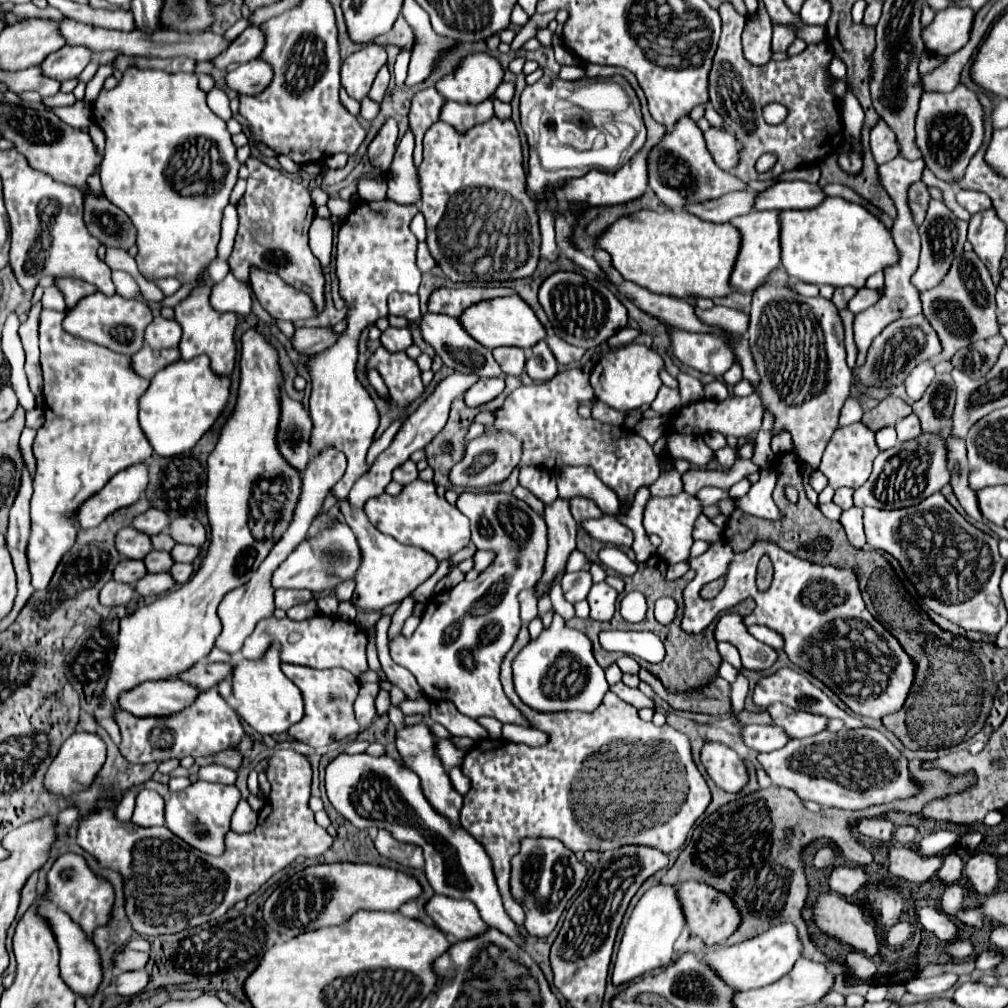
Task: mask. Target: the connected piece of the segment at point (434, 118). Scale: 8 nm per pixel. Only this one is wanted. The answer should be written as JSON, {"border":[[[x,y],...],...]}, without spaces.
{"border":[[[427,87],[423,91],[417,91],[413,101],[411,101],[411,109],[409,109],[409,127],[415,133],[415,165],[421,163],[423,159],[423,149],[421,149],[421,141],[425,131],[439,121],[439,113],[443,107],[445,99],[437,93],[435,87]]]}

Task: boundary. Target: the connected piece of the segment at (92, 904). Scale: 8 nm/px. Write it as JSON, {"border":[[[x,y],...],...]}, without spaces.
{"border":[[[75,853],[61,855],[53,863],[47,881],[49,881],[49,893],[45,897],[49,897],[57,907],[67,911],[89,935],[93,933],[95,927],[105,925],[109,921],[109,913],[113,907],[113,887],[107,881],[95,877],[81,855]]]}

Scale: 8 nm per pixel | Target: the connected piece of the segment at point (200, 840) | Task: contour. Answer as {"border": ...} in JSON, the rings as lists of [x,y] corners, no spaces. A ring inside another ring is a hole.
{"border":[[[197,781],[181,793],[171,793],[165,803],[165,825],[179,839],[189,843],[193,849],[207,855],[223,855],[225,851],[225,833],[229,831],[231,815],[241,799],[241,793],[235,785],[223,783],[207,783]]]}

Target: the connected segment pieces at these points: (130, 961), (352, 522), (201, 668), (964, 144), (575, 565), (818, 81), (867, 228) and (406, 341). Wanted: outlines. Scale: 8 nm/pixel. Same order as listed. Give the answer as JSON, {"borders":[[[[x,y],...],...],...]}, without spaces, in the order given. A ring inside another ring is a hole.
{"borders":[[[[125,947],[125,949],[119,951],[119,953],[115,953],[115,965],[121,967],[123,971],[143,969],[147,961],[149,961],[149,953],[133,951],[133,949],[129,949],[129,947]]],[[[347,501],[341,503],[341,515],[343,515],[343,521],[357,535],[357,541],[361,547],[361,567],[357,569],[357,575],[355,575],[357,587],[353,593],[353,603],[357,607],[365,611],[381,611],[387,605],[401,603],[407,595],[411,595],[423,581],[427,581],[435,573],[439,561],[433,555],[417,547],[401,545],[393,537],[383,535],[381,531],[377,531],[377,527],[369,525],[369,519],[363,511],[353,509]]],[[[199,661],[197,665],[193,665],[191,671],[185,671],[183,675],[179,675],[179,679],[199,687],[201,691],[207,691],[207,689],[217,687],[217,683],[221,683],[221,679],[229,679],[231,671],[233,671],[233,663]]],[[[959,83],[949,93],[927,91],[921,97],[921,107],[917,113],[917,147],[923,153],[927,169],[933,171],[939,179],[955,183],[977,153],[983,141],[983,107],[977,99],[977,93],[967,85]]],[[[573,551],[571,553],[567,571],[589,571],[589,567],[591,567],[591,561],[585,559],[585,555],[581,551]]],[[[723,3],[719,7],[719,15],[723,21],[723,33],[709,73],[709,101],[723,117],[725,125],[731,127],[737,143],[741,143],[739,163],[731,173],[743,183],[749,183],[753,179],[763,181],[791,169],[817,165],[829,153],[833,153],[833,133],[837,151],[843,143],[843,121],[841,105],[831,93],[831,85],[835,83],[829,73],[833,49],[827,43],[807,45],[807,49],[799,55],[787,57],[785,61],[769,61],[767,65],[757,67],[751,65],[741,53],[741,33],[745,19],[731,7],[731,3]],[[767,103],[783,103],[789,109],[789,117],[783,121],[783,125],[765,123],[763,105]],[[763,153],[775,153],[779,161],[771,171],[757,173],[755,161]]],[[[829,197],[823,205],[805,211],[781,213],[781,263],[799,281],[833,287],[865,287],[865,281],[899,259],[891,231],[863,205]]],[[[389,327],[387,331],[383,331],[381,335],[381,345],[387,351],[405,351],[409,345],[413,343],[411,339],[411,331],[409,329],[397,329],[397,327]]]]}

